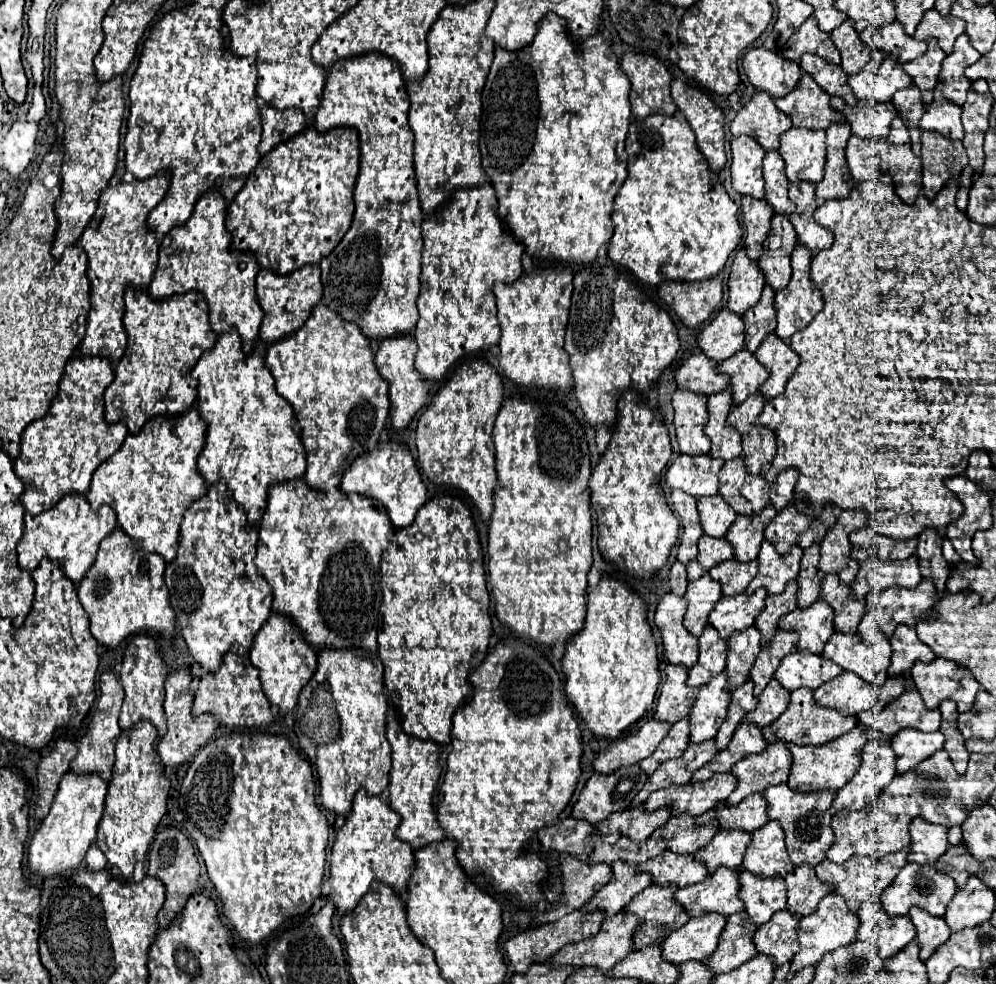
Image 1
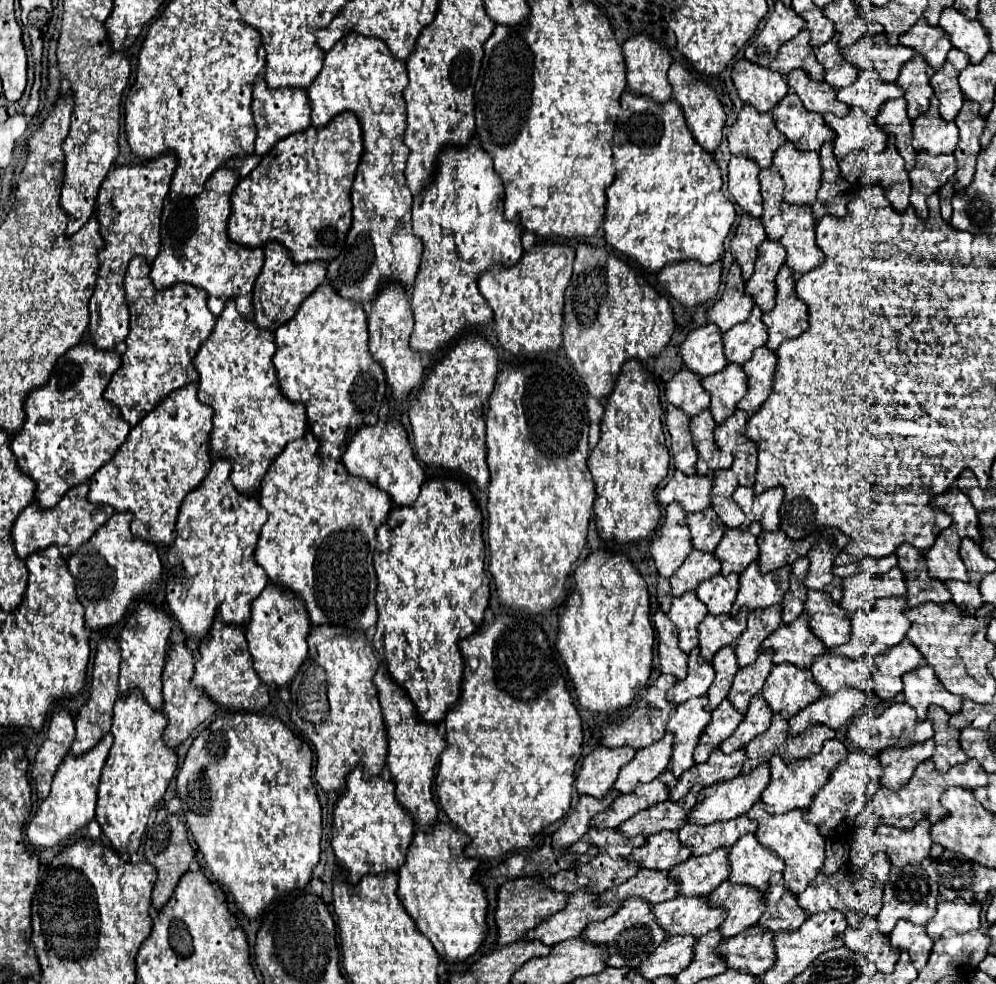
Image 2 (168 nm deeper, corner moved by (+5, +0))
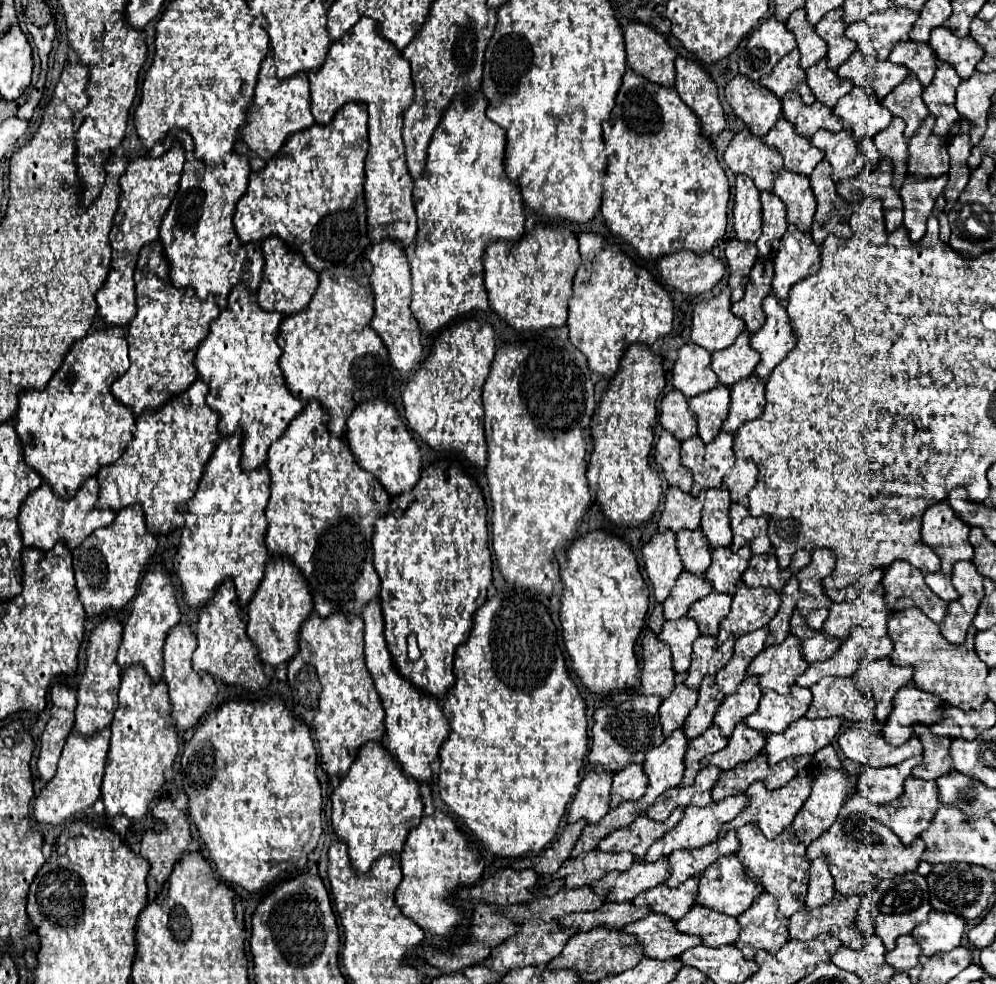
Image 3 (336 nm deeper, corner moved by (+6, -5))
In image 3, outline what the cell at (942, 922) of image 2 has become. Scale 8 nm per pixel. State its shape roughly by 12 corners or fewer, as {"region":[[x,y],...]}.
{"region":[[932,909],[912,937],[924,955],[962,943],[962,915]]}

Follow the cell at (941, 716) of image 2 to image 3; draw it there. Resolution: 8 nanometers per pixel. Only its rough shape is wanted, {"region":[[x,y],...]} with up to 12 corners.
{"region":[[916,723],[914,735],[924,745],[924,761],[914,777],[936,781],[952,773],[952,739],[932,735]]}

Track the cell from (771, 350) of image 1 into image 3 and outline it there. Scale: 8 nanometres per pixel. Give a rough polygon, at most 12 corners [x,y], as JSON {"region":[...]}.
{"region":[[758,375],[732,385],[722,431],[734,433],[758,419],[766,405],[766,381]]}

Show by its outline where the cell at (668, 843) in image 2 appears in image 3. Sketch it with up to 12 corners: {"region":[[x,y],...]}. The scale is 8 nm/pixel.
{"region":[[668,859],[634,861],[606,901],[634,899],[668,879]]}

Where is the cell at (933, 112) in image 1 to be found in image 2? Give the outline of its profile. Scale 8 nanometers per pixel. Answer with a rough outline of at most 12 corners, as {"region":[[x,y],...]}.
{"region":[[937,100],[913,120],[913,148],[953,154],[955,122],[939,116]]}

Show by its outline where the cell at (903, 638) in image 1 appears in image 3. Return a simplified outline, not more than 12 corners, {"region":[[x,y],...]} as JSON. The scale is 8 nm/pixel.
{"region":[[888,659],[862,663],[860,687],[876,701],[876,719],[892,711],[900,687],[912,681],[912,667]]}

